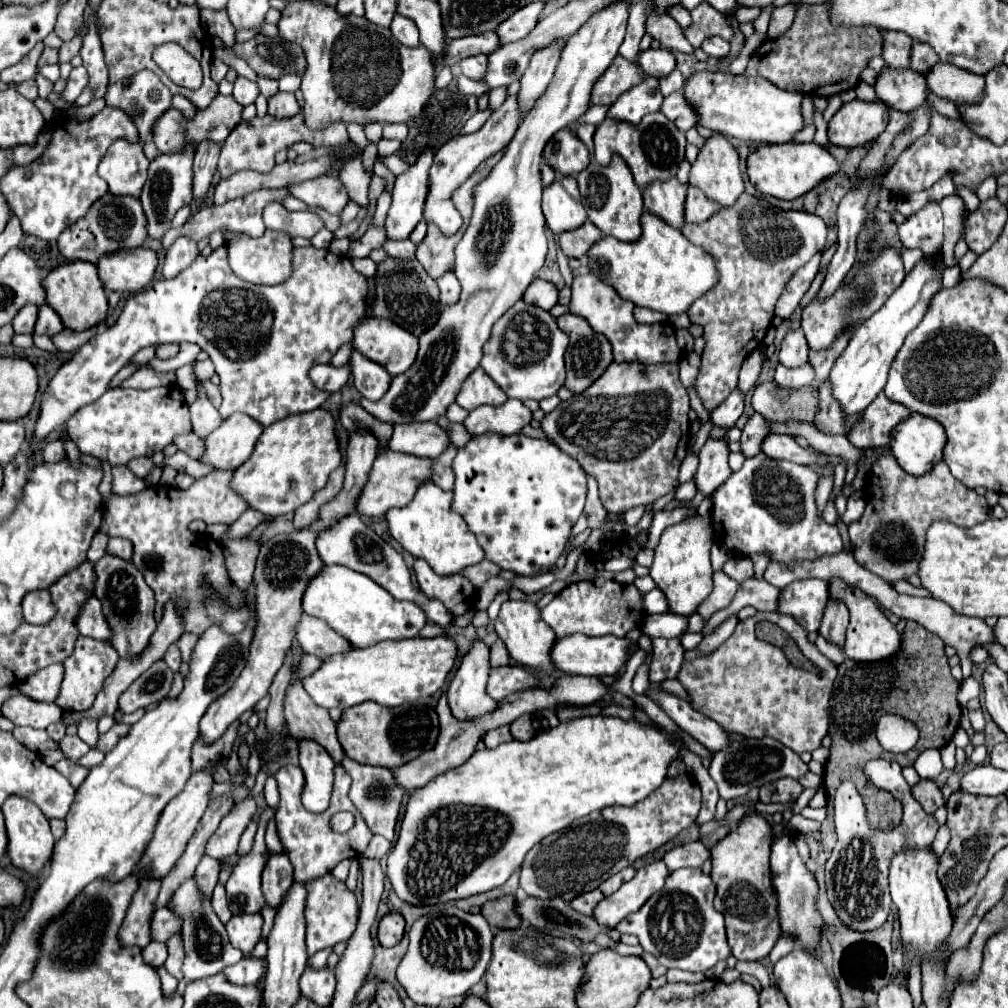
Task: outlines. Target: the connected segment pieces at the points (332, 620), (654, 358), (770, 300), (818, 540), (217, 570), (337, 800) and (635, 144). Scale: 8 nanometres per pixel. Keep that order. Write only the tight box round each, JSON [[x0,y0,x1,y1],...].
[[302,566,426,648],[570,274,682,364],[682,192,826,412],[712,452,842,564],[100,470,250,638],[276,764,372,882],[594,112,686,188]]

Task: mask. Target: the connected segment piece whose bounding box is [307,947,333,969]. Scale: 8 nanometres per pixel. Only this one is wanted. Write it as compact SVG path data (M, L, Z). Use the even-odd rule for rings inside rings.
M326 948L309 957L307 963L314 969L321 969L327 965L328 956L333 952L333 948Z

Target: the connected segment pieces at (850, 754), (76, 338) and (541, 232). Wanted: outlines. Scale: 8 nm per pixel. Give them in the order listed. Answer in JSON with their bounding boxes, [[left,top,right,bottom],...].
[[820,622,960,852],[52,328,96,352],[360,2,628,426]]

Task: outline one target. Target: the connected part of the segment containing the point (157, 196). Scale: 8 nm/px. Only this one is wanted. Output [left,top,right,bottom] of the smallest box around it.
[140,146,194,240]

